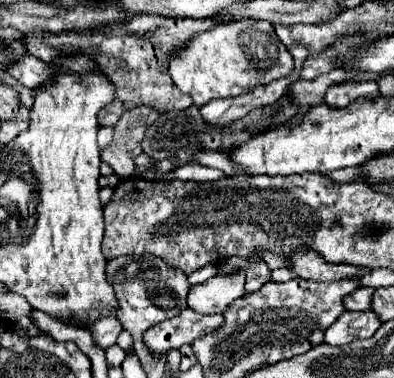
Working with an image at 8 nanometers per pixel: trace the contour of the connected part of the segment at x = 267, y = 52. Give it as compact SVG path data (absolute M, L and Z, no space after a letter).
M237 20L231 24L217 24L211 30L195 34L185 46L169 54L169 74L175 86L193 98L197 108L215 98L231 98L247 94L261 84L285 78L293 70L293 58L277 38L271 22L265 20Z

